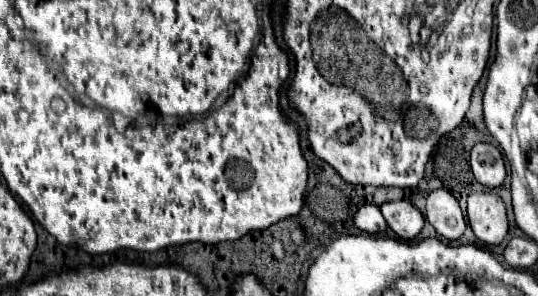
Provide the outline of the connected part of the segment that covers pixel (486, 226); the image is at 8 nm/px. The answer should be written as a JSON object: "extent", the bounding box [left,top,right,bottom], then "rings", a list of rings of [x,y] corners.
{"extent":[468,193,508,245],"rings":[[[472,193],[468,197],[468,221],[474,235],[486,245],[500,245],[508,233],[506,207],[496,193]]]}

